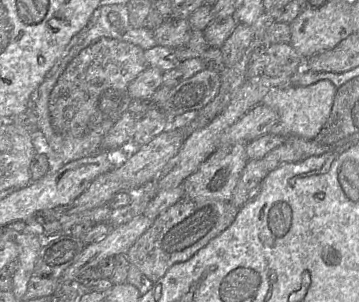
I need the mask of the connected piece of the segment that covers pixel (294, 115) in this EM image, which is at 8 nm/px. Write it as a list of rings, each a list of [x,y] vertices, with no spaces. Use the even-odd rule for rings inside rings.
[[[328,80],[307,87],[279,86],[272,88],[261,104],[272,108],[278,114],[279,122],[290,134],[313,140],[330,116],[336,92],[336,86]]]

